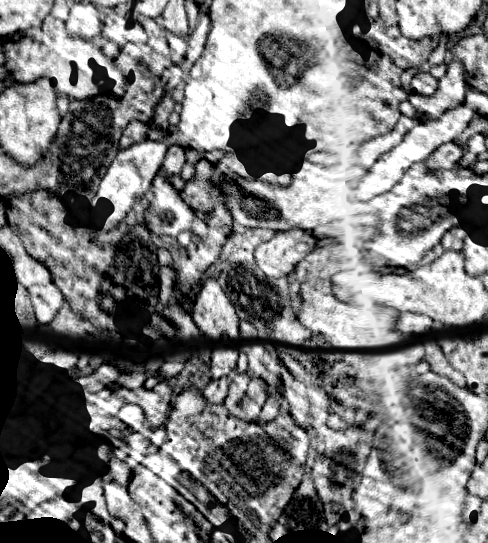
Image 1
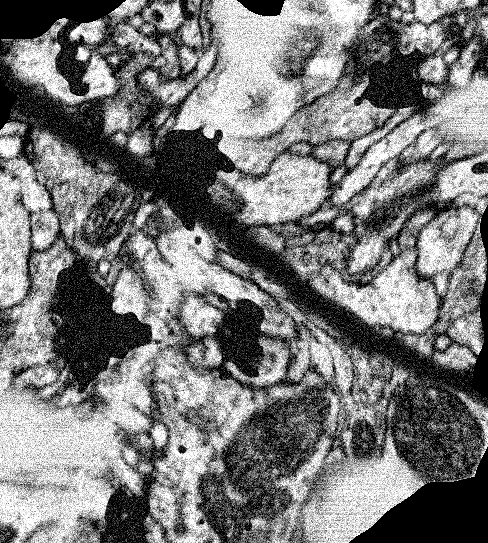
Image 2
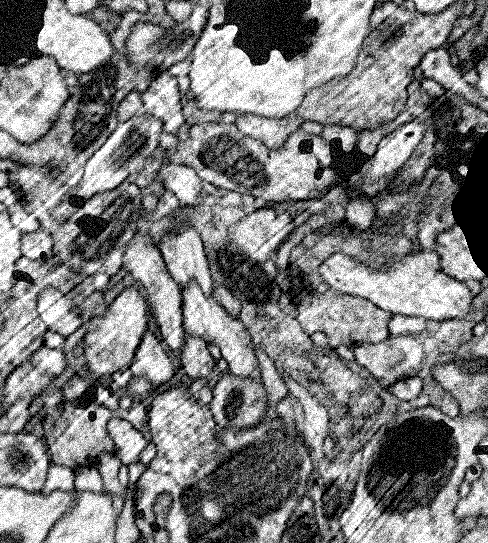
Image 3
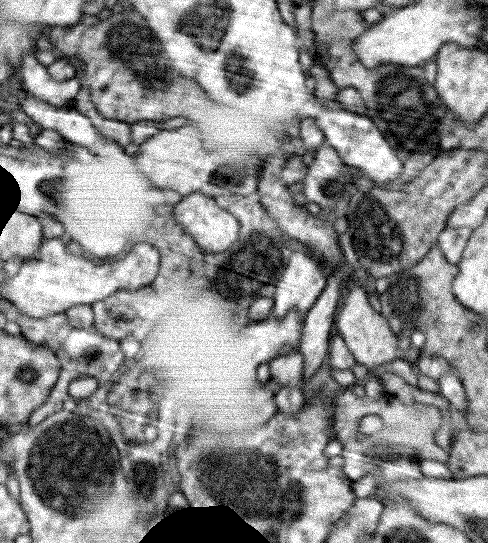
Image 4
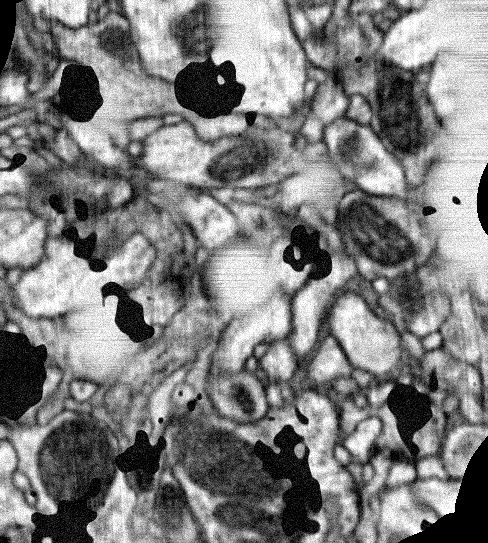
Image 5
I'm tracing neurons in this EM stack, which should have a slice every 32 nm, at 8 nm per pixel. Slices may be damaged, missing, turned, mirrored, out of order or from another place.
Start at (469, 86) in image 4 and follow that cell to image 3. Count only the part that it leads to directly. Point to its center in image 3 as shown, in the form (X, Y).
(31, 99)

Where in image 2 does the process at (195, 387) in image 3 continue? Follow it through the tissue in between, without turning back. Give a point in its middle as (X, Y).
(207, 354)

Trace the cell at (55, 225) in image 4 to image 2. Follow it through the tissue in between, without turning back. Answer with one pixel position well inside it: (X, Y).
(408, 233)

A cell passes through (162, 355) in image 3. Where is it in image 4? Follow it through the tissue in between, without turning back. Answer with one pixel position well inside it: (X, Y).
(340, 359)

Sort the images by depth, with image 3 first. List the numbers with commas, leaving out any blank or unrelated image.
3, 5, 2, 1, 4

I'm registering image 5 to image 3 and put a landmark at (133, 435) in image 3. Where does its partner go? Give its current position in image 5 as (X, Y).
(355, 434)

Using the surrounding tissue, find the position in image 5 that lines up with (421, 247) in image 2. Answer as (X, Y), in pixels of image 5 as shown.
(39, 239)

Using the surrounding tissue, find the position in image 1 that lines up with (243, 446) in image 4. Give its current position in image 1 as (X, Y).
(242, 438)

